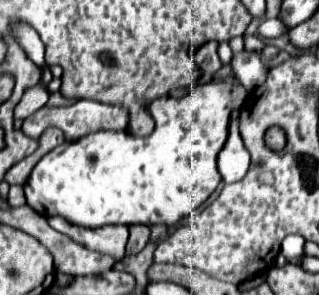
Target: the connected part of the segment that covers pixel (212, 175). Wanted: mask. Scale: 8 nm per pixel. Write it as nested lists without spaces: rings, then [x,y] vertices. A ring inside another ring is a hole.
[[[223,81],[201,83],[181,99],[157,97],[149,103],[149,113],[155,121],[155,131],[147,137],[137,137],[127,129],[97,131],[79,141],[59,145],[45,155],[25,183],[27,205],[43,217],[61,215],[69,223],[81,227],[103,225],[175,225],[181,217],[189,217],[201,207],[209,195],[219,187],[221,173],[217,169],[217,155],[227,141],[227,125],[231,111],[243,106],[248,92],[242,85],[231,86]]]

